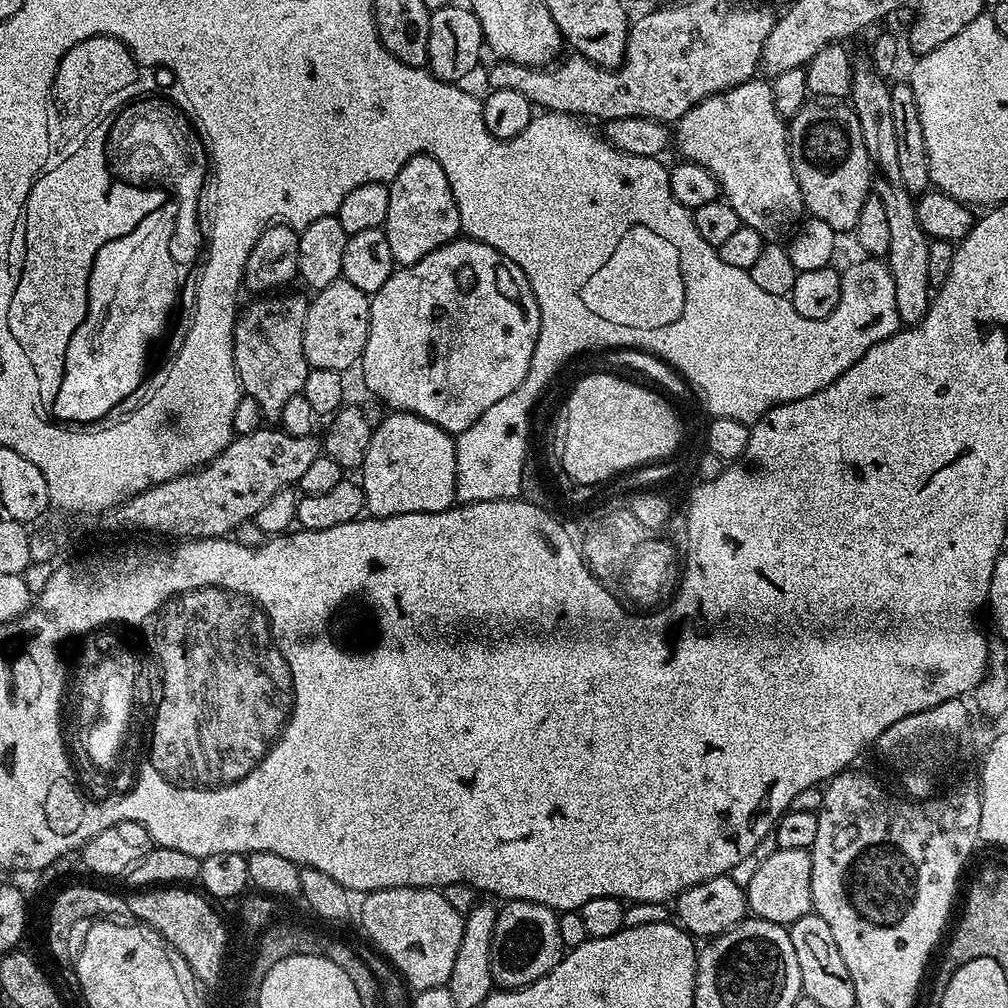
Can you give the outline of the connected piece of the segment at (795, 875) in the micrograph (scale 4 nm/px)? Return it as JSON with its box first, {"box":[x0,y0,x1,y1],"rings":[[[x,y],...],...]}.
{"box":[746,847,812,926],"rings":[[[777,847],[752,872],[748,884],[746,880],[746,895],[748,911],[755,919],[769,920],[775,924],[790,926],[798,922],[808,912],[812,911],[812,891],[810,890],[810,870],[812,869],[812,853],[809,849],[782,849]]]}

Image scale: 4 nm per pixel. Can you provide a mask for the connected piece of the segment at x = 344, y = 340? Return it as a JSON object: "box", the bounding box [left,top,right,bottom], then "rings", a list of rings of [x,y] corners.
{"box":[304,278,371,356],"rings":[[[343,278],[319,289],[308,306],[305,320],[304,353],[312,356],[361,356],[369,334],[369,306],[371,299]]]}

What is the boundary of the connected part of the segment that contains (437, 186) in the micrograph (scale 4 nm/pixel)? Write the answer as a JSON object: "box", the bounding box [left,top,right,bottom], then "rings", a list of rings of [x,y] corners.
{"box":[384,154,461,265],"rings":[[[421,154],[410,158],[402,170],[388,184],[390,207],[386,210],[384,233],[386,242],[390,242],[390,254],[397,265],[413,264],[430,250],[449,244],[461,235],[460,211],[454,202],[446,170],[430,154]]]}

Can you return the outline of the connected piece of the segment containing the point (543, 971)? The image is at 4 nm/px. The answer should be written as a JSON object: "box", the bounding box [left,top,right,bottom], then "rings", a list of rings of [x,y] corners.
{"box":[490,900,564,989],"rings":[[[509,900],[496,913],[492,935],[490,974],[497,989],[521,988],[554,970],[564,957],[564,932],[555,908],[547,908],[529,900]]]}

